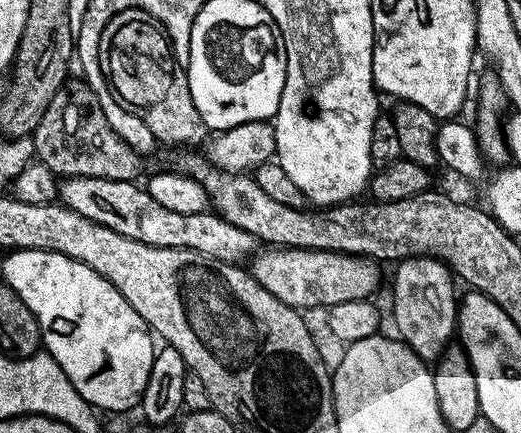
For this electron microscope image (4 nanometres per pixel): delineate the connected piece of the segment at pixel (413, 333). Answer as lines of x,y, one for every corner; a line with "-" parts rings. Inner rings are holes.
405,258
394,270
395,303
391,306
395,313
394,333
422,362
434,363
457,330
456,279
447,263
437,258

